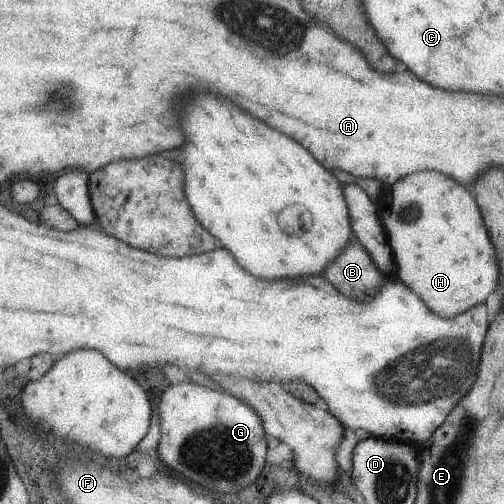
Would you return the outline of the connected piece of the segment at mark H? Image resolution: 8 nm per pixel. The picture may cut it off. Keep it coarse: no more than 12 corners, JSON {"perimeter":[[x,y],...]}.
{"perimeter":[[415,172],[378,202],[397,276],[441,317],[485,302],[498,250],[471,190]]}

